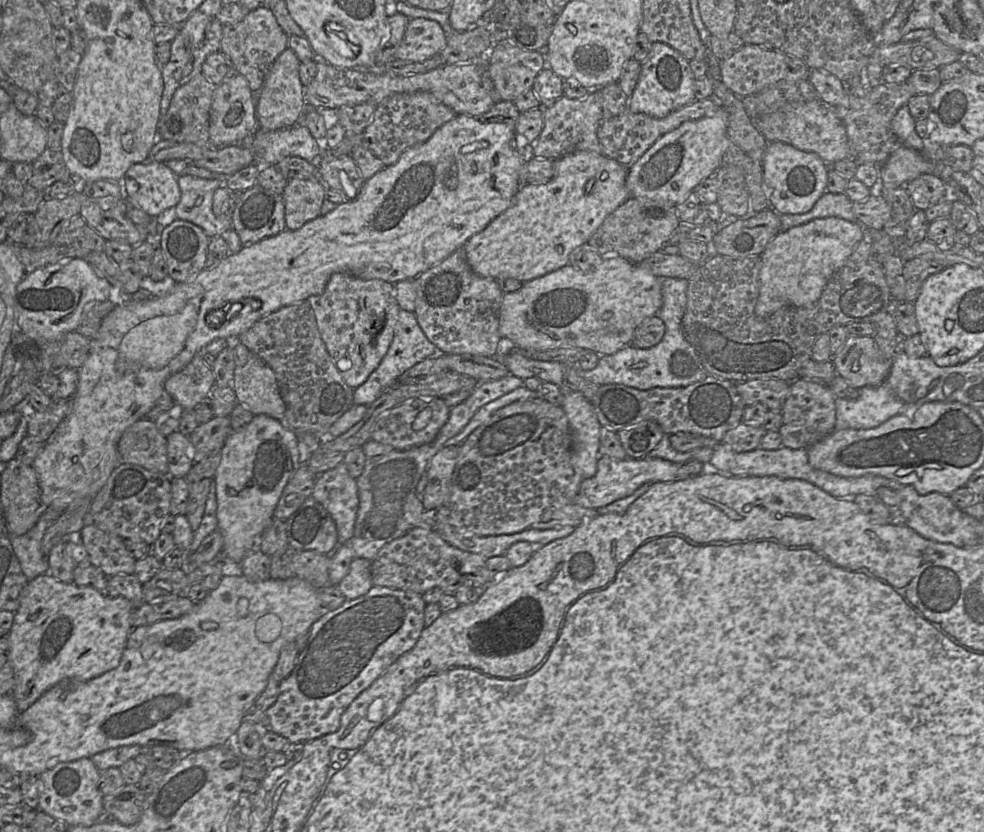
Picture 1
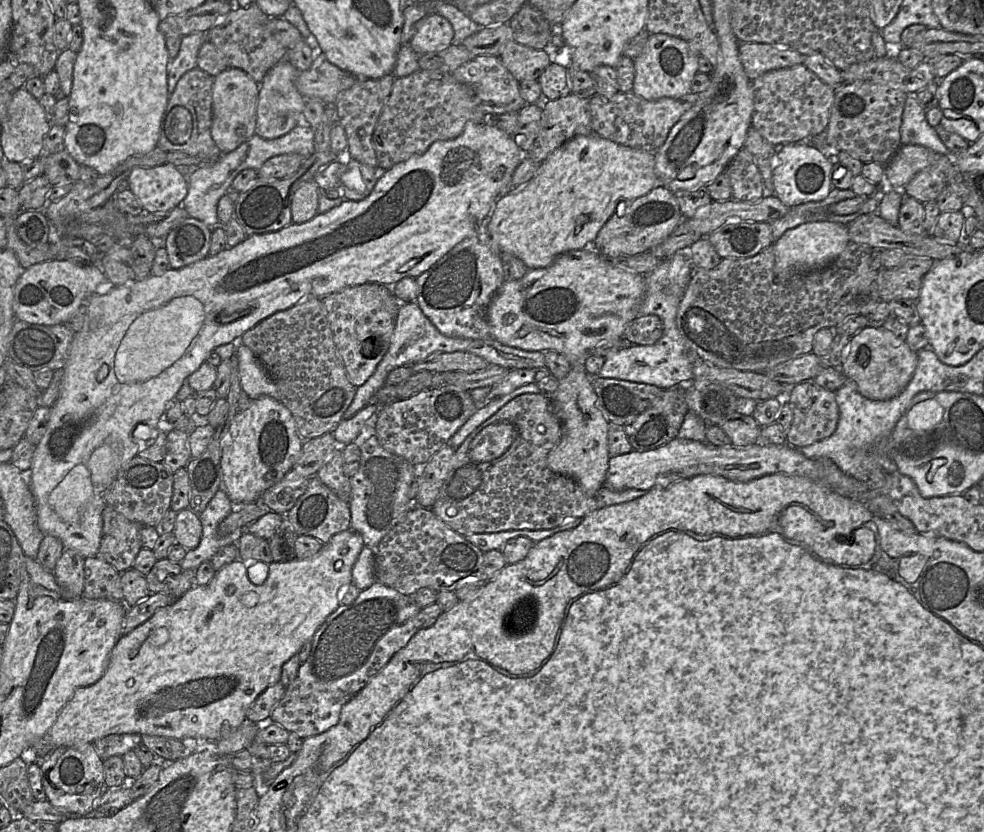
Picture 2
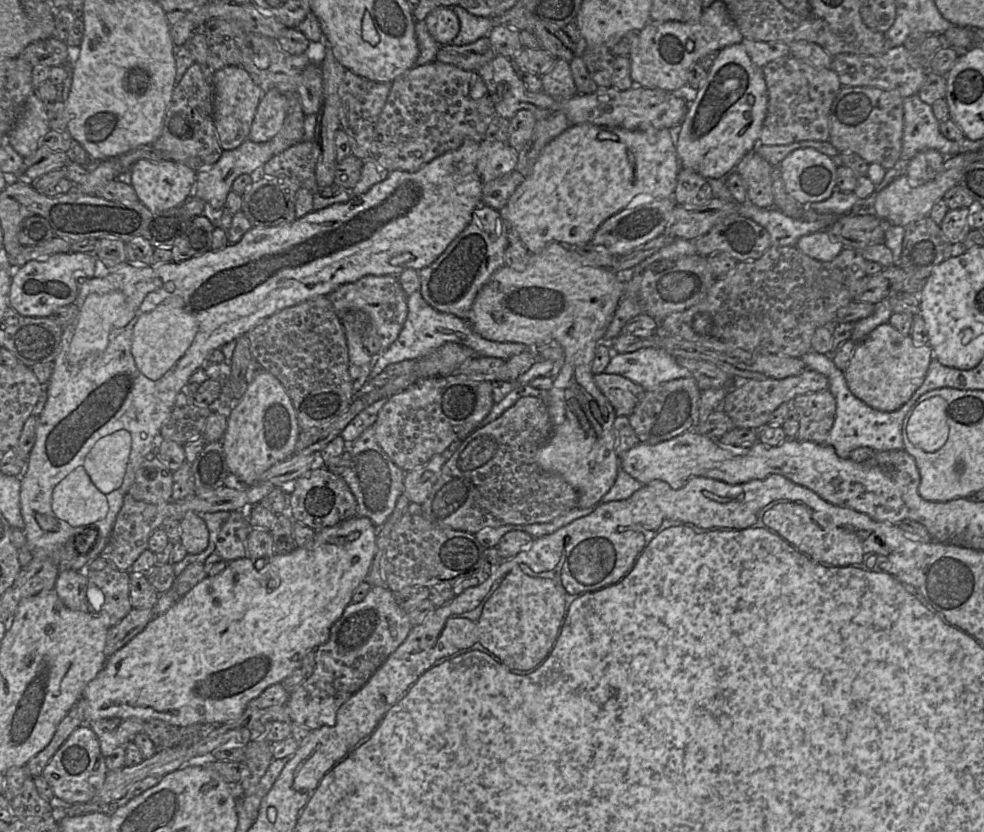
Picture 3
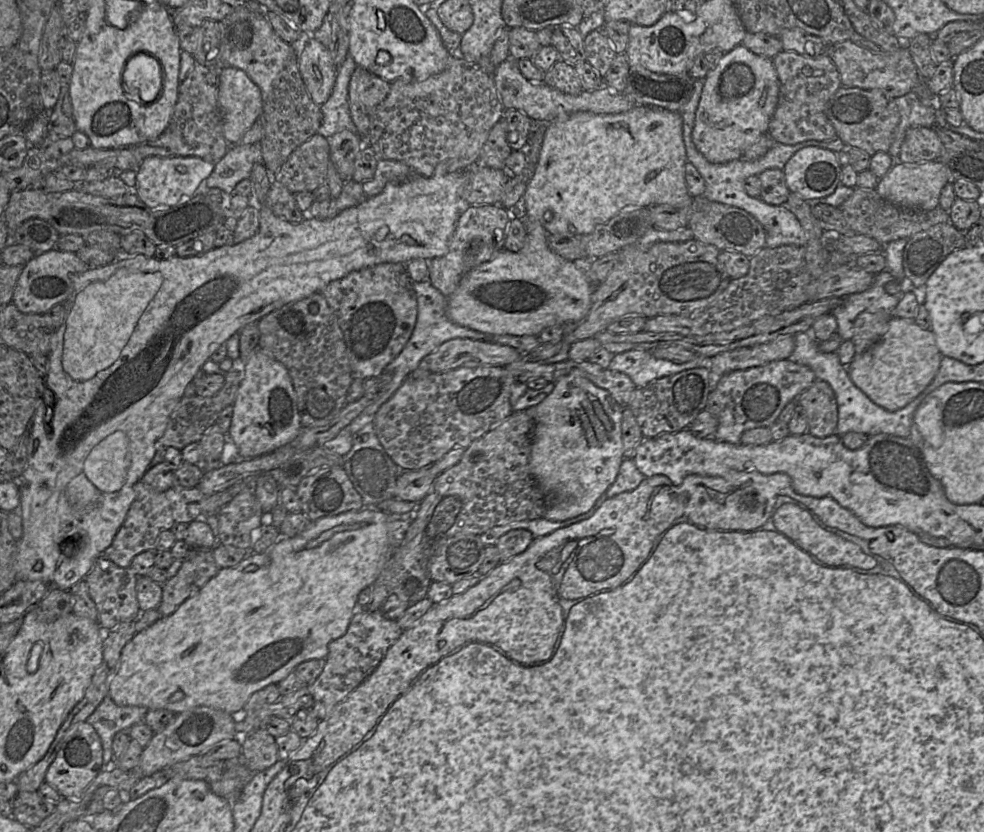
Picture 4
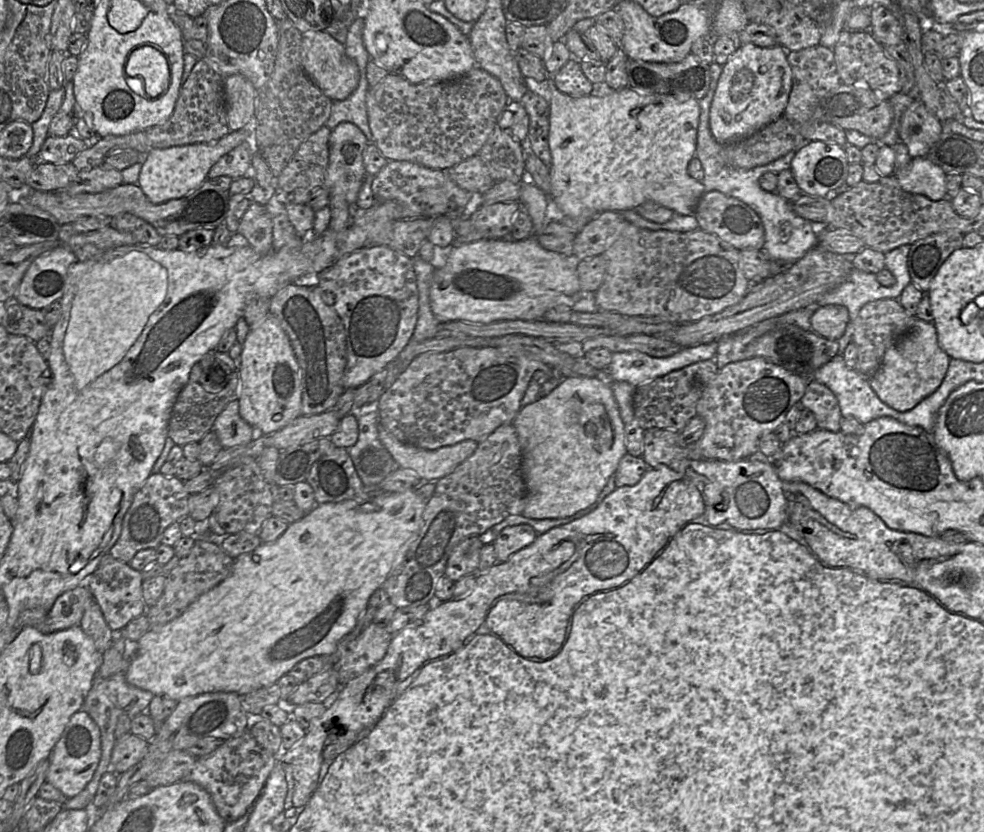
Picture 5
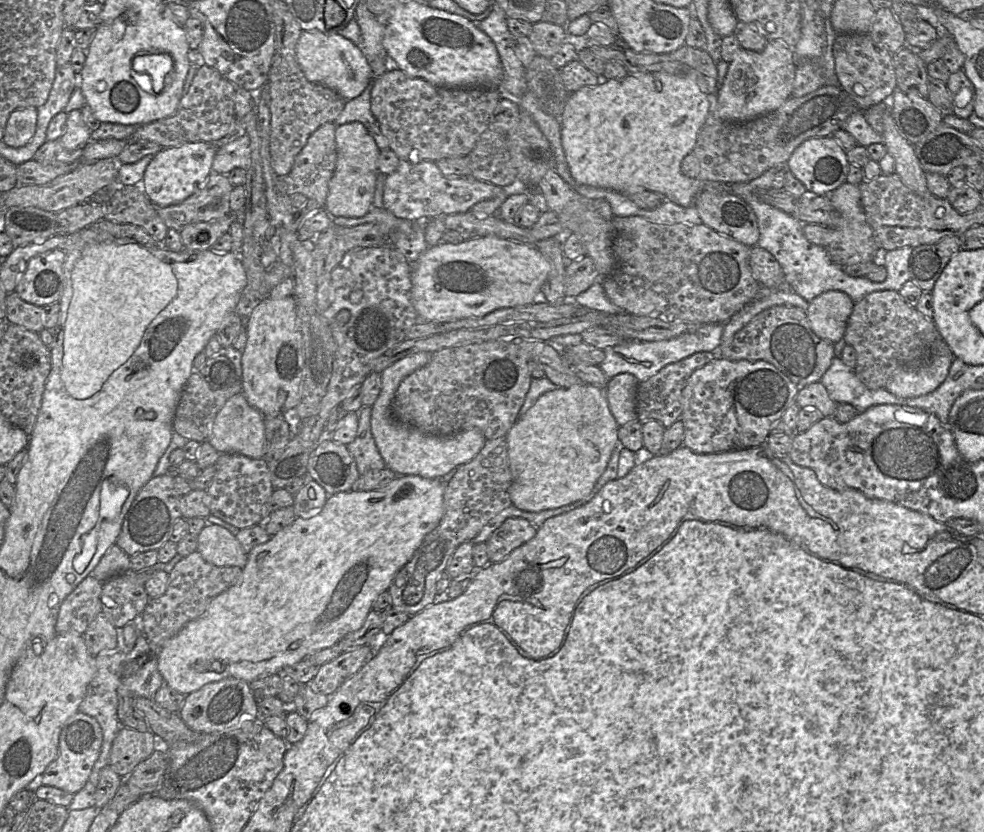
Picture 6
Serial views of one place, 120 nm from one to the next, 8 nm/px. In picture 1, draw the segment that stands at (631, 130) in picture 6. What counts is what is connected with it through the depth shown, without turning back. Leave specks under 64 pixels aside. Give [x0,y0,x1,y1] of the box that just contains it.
[463,151,630,282]

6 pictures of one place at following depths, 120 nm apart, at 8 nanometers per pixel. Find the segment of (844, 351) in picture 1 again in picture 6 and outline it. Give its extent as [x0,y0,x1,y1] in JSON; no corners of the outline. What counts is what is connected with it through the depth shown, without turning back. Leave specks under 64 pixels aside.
[885,349,954,399]

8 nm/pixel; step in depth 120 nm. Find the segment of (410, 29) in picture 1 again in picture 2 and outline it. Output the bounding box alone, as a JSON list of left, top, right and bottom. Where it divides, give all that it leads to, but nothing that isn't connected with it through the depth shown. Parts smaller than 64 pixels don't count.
[410,13,453,56]

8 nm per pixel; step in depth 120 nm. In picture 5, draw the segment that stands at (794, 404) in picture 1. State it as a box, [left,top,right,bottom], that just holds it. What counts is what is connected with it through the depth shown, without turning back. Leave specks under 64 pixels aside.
[799,379,842,432]

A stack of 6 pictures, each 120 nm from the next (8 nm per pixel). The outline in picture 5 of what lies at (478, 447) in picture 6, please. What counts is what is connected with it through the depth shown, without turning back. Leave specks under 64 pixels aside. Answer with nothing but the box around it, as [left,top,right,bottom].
[378,417,478,483]

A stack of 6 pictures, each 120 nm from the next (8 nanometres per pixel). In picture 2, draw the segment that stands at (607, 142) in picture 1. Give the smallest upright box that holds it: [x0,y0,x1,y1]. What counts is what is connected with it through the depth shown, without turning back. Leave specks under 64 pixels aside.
[588,92,697,152]

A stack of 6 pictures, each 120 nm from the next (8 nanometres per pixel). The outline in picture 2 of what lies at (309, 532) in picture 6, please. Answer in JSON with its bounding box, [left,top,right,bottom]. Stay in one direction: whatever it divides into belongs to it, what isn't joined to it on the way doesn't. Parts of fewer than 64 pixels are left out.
[30,529,364,758]

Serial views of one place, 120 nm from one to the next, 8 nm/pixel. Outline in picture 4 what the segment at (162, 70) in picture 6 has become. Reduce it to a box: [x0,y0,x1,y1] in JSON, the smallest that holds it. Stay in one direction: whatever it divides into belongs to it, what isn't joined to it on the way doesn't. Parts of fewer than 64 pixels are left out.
[123,53,162,103]

